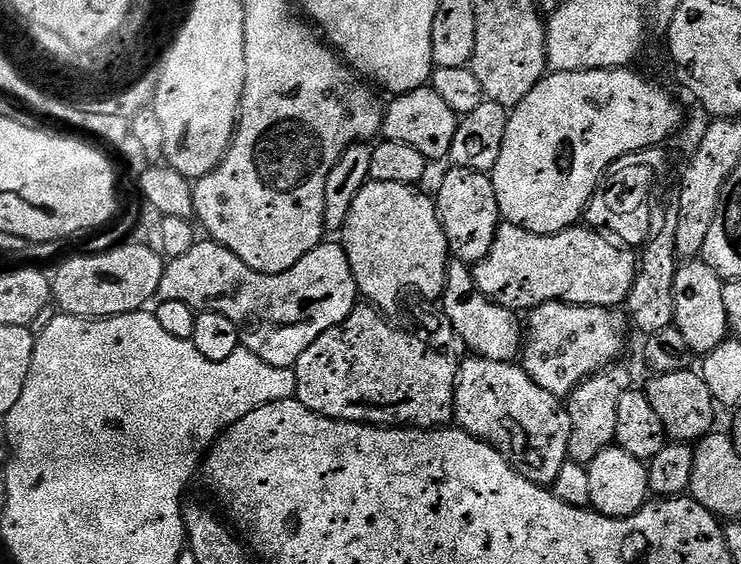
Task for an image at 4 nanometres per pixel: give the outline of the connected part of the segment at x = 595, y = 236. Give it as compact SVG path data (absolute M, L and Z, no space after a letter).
M501 223L486 258L471 269L478 290L494 303L513 310L531 310L555 300L599 308L623 305L636 277L637 253L603 231L580 227L558 234L534 234Z

